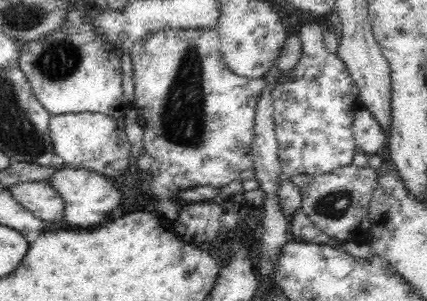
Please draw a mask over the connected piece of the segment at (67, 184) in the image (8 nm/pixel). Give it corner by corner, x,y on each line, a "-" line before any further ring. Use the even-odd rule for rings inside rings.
62,165
51,180
51,186
62,196
63,203
65,203
62,221
66,228
79,230
94,229
100,226
100,221
106,219
110,215
110,211
114,211
120,205
122,194
115,185
114,179
104,176
104,174
74,165

